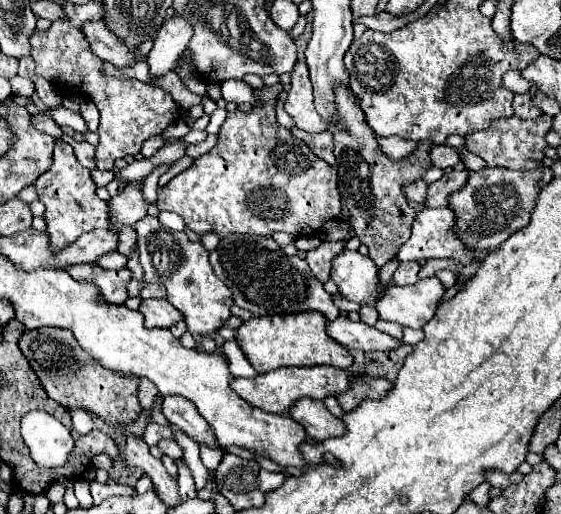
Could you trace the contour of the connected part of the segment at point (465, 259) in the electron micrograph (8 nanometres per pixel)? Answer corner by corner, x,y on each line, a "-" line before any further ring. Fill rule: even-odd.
423,208
417,212
413,226
411,226
411,238
399,248
397,260
399,262
409,262
409,260
431,260
431,258
453,258
459,260
461,264
469,264
475,260
475,256
461,244
461,240
455,238
453,234
453,212
449,208

